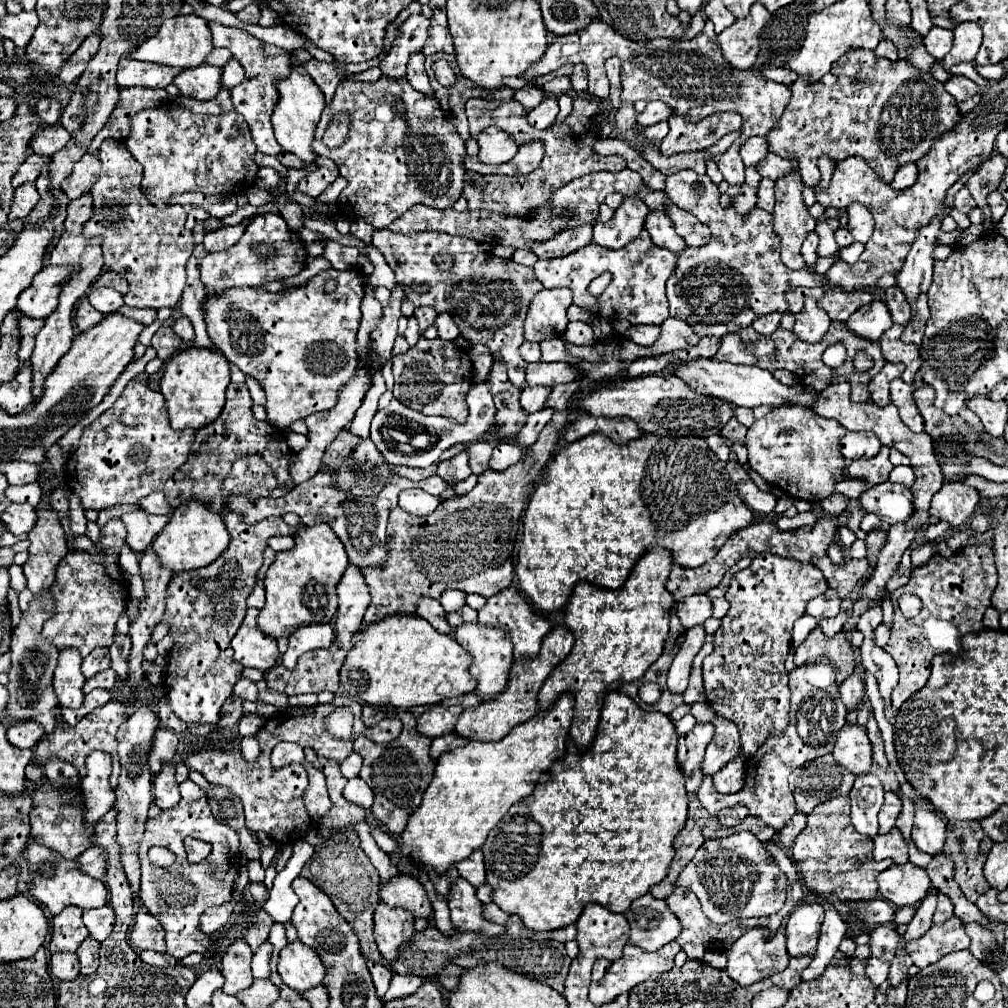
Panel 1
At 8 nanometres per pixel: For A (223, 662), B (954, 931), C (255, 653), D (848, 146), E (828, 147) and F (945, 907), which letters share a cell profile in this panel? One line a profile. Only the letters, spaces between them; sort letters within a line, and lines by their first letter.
A
B
C
D E
F

